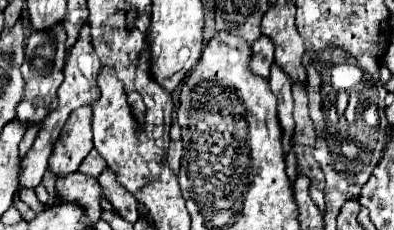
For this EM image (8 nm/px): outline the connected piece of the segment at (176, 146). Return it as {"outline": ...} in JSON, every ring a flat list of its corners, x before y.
{"outline":[[172,141,168,147,168,165,174,173,178,173,178,169,180,169,180,157,182,157,182,143]]}

